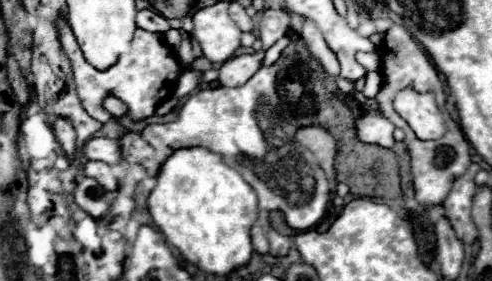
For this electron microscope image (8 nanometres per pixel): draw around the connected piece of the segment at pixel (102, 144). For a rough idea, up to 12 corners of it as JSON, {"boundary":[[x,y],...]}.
{"boundary":[[93,137],[85,157],[115,165],[121,159],[117,139]]}

